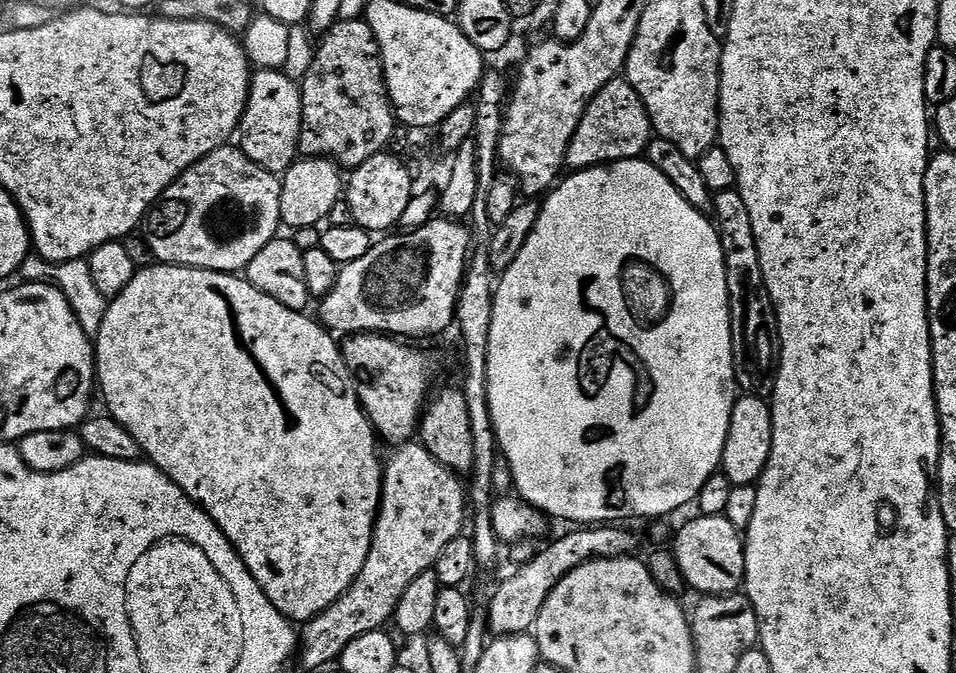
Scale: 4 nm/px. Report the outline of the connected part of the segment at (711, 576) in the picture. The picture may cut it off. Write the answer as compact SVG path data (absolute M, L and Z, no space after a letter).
M697 515L676 536L674 555L689 589L704 596L726 596L743 589L746 574L746 545L741 529L723 515Z

